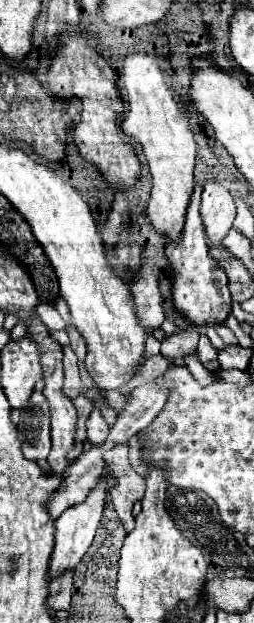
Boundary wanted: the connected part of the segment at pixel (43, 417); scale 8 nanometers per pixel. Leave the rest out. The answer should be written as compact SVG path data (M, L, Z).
M33 393L27 405L21 409L21 419L17 423L21 451L25 459L35 461L43 471L51 471L47 455L51 449L49 435L49 403L41 393Z

